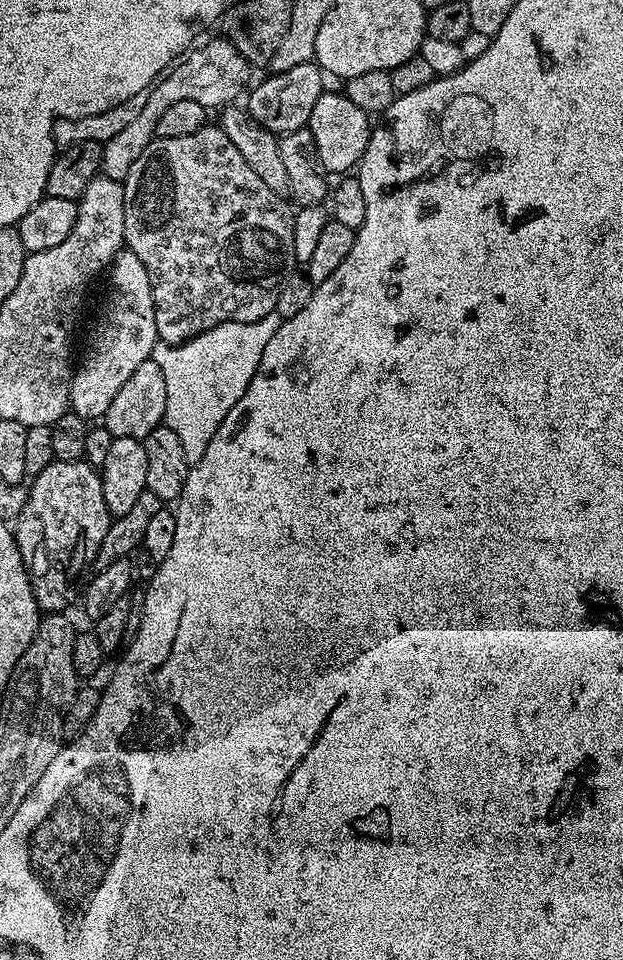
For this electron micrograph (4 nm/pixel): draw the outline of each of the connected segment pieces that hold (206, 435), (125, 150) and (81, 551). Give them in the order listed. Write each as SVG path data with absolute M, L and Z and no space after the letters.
M277 312L266 314L254 322L222 322L183 344L157 343L152 360L158 362L162 378L166 382L166 414L164 424L182 442L182 454L191 466L199 462L210 446L210 438L222 426L222 418L230 414L234 402L246 394L258 362L262 362L262 350L266 342L274 338L281 318Z
M219 39L220 40L212 40L209 44L202 45L203 43L201 43L199 46L193 47L191 51L144 96L144 105L142 106L142 110L138 110L138 118L134 118L134 122L126 122L126 127L111 133L111 135L103 141L103 175L121 182L126 179L130 166L134 166L134 162L138 162L142 150L146 150L146 146L156 136L158 118L162 118L162 113L164 113L168 107L174 106L174 102L182 102L186 98L190 98L194 102L202 102L204 108L216 110L221 106L231 105L233 101L235 101L232 99L234 99L240 91L242 91L241 93L245 91L244 83L248 80L250 65L247 60L242 58L242 54L238 54L238 50L228 39Z
M53 460L52 464L46 466L41 473L31 477L30 487L28 488L28 497L26 498L26 506L22 506L22 510L17 514L14 521L14 535L16 538L16 545L22 554L22 562L28 571L28 577L32 583L34 590L34 598L38 602L41 613L44 614L60 614L65 611L64 607L71 602L72 599L77 599L78 584L76 588L76 579L80 576L80 571L83 570L87 564L90 564L90 554L95 553L96 547L100 544L100 539L106 534L106 530L112 524L114 517L108 512L106 502L102 498L102 482L100 481L100 474L97 469L93 468L87 460Z

